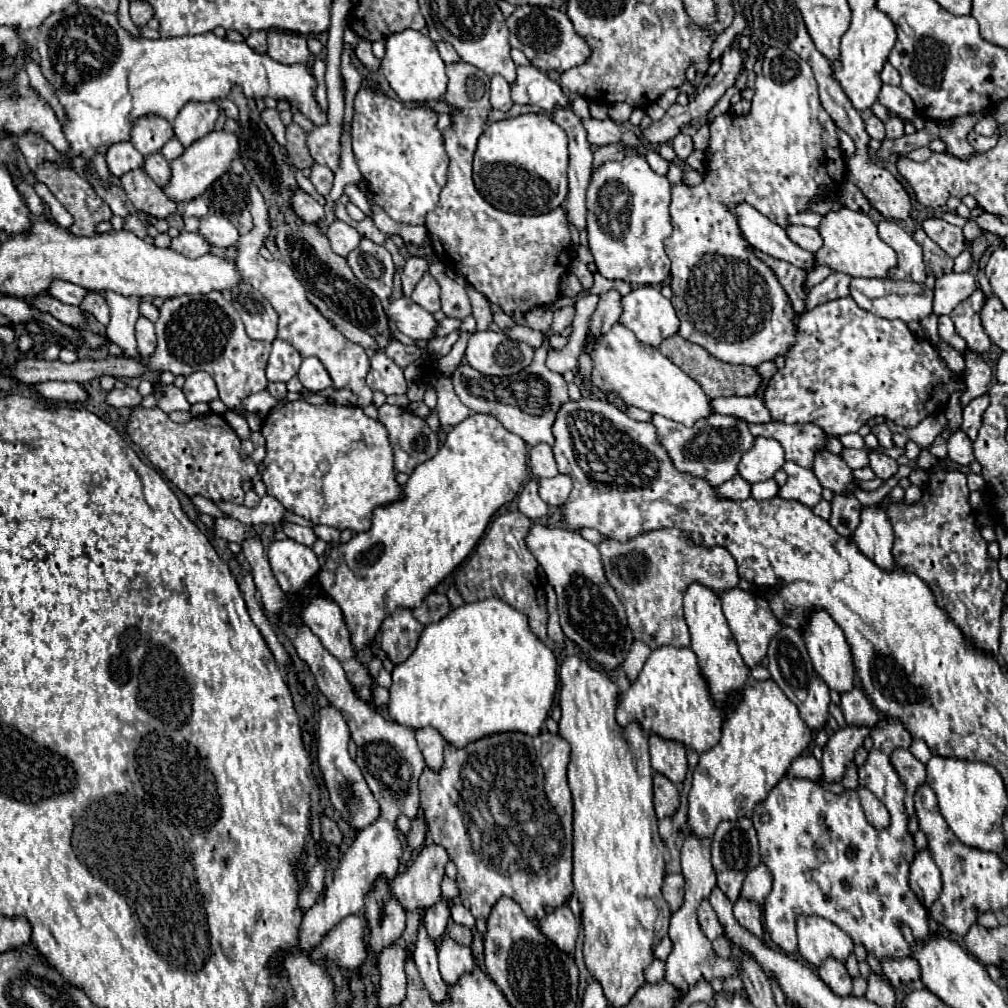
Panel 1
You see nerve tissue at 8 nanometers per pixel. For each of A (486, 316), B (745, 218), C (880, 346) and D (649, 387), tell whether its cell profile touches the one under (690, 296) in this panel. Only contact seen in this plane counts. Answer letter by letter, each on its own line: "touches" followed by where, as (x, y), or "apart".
A: apart
B: touches (756, 210)
C: touches (794, 335)
D: apart

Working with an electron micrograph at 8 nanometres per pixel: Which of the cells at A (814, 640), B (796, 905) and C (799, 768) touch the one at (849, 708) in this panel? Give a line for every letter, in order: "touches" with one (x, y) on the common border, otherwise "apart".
A: touches (848, 689)
B: touches (877, 722)
C: apart

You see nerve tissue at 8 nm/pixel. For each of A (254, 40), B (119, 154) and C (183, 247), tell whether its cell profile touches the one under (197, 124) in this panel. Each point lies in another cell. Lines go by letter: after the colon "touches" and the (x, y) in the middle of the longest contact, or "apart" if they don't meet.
A: apart
B: apart
C: apart

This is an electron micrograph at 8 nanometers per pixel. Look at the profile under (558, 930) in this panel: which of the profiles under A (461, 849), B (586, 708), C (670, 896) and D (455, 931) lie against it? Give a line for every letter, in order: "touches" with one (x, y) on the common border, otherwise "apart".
A: touches (552, 911)
B: touches (580, 928)
C: apart
D: apart

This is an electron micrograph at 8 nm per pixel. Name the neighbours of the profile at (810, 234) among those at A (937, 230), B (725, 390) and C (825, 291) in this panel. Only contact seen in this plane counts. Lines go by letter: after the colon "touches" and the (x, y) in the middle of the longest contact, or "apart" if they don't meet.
A: apart
B: apart
C: apart

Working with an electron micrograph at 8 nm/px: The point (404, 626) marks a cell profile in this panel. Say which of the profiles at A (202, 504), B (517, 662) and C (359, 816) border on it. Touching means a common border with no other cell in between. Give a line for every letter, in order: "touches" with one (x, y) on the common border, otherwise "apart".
A: apart
B: touches (414, 647)
C: apart

